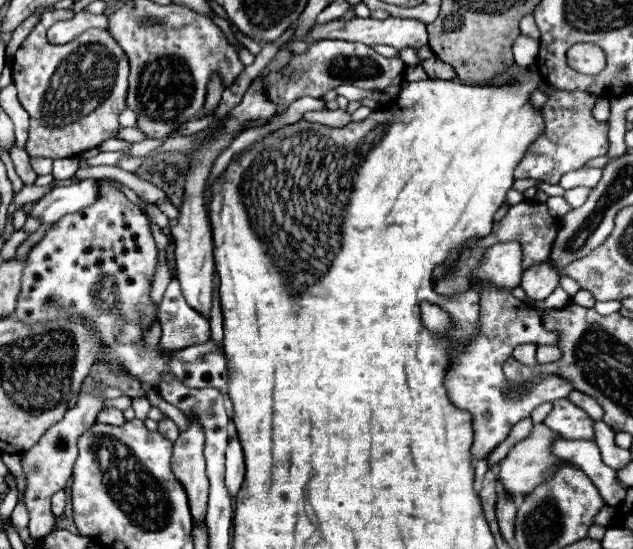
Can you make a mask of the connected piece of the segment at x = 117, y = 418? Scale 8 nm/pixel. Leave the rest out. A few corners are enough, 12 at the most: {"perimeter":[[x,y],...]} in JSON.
{"perimeter":[[109,406],[99,412],[97,422],[123,424],[123,412]]}

